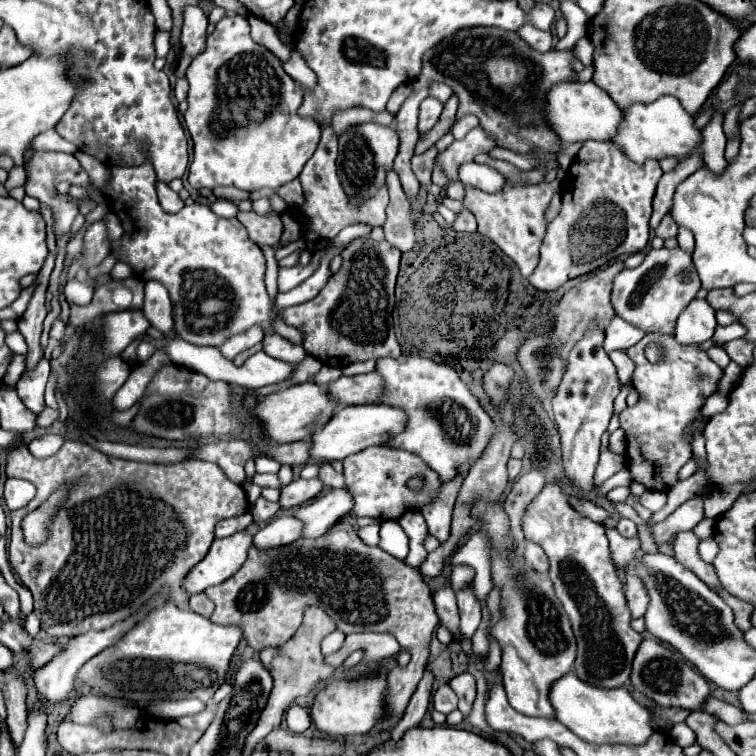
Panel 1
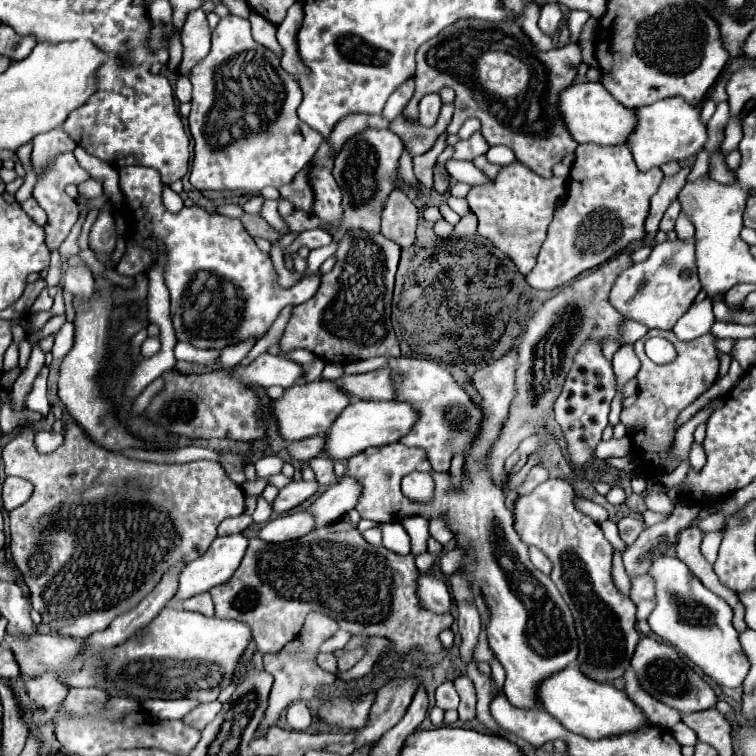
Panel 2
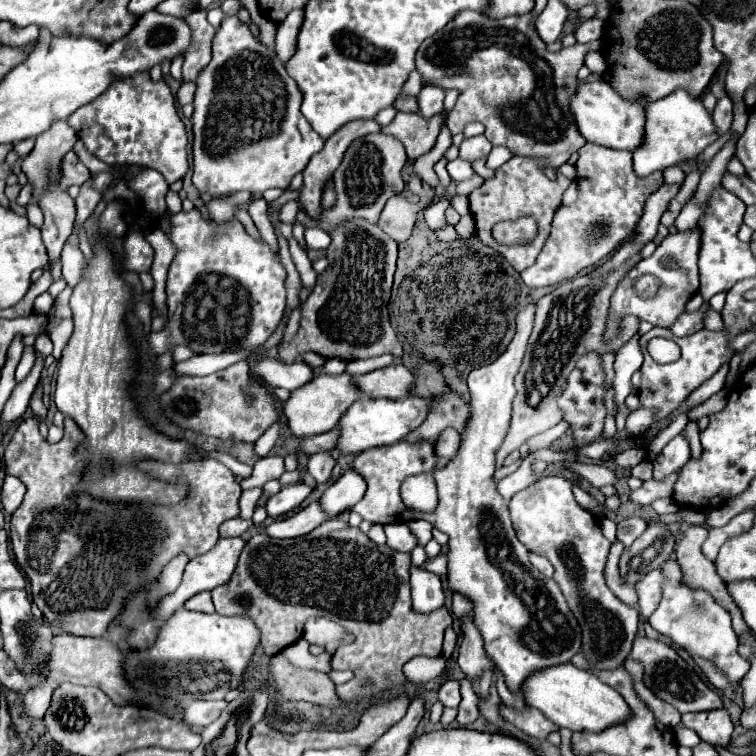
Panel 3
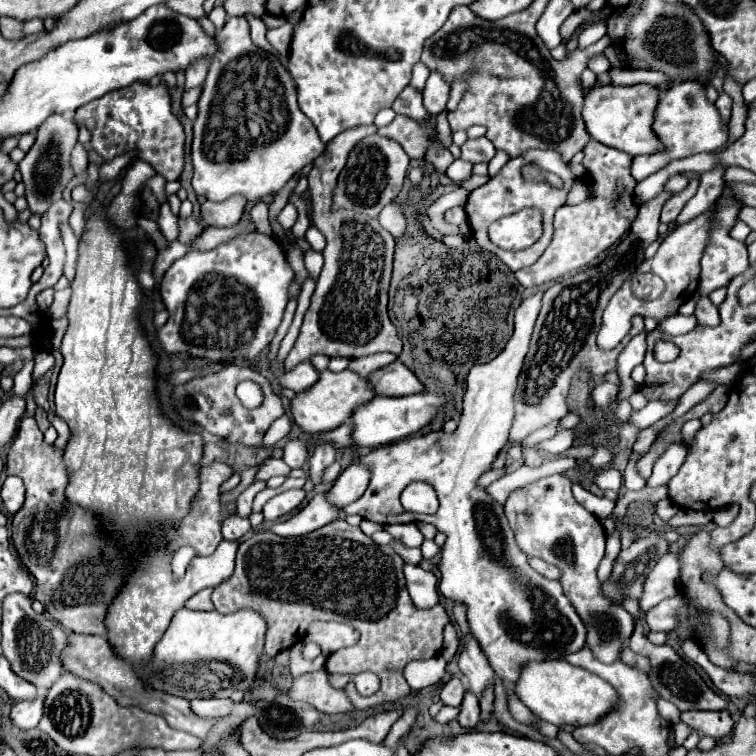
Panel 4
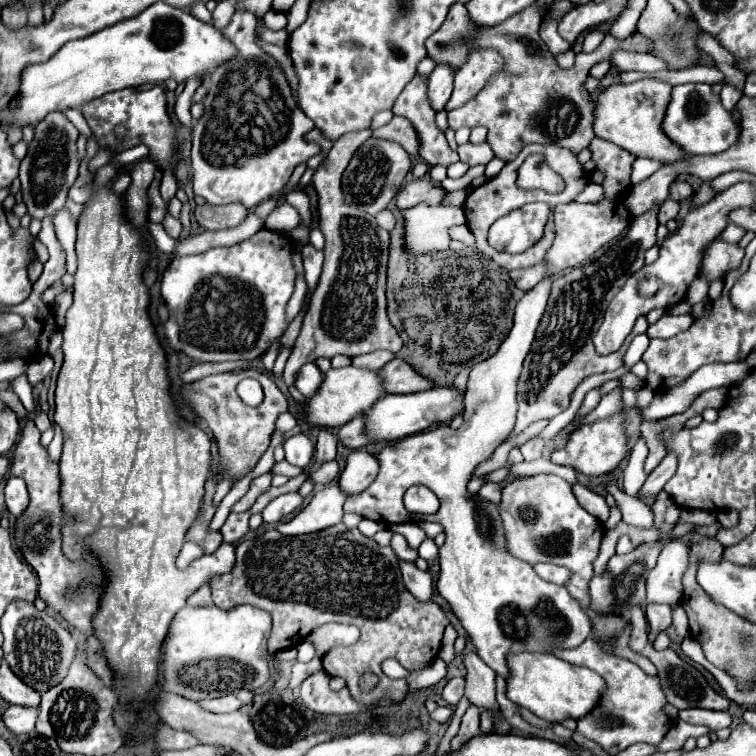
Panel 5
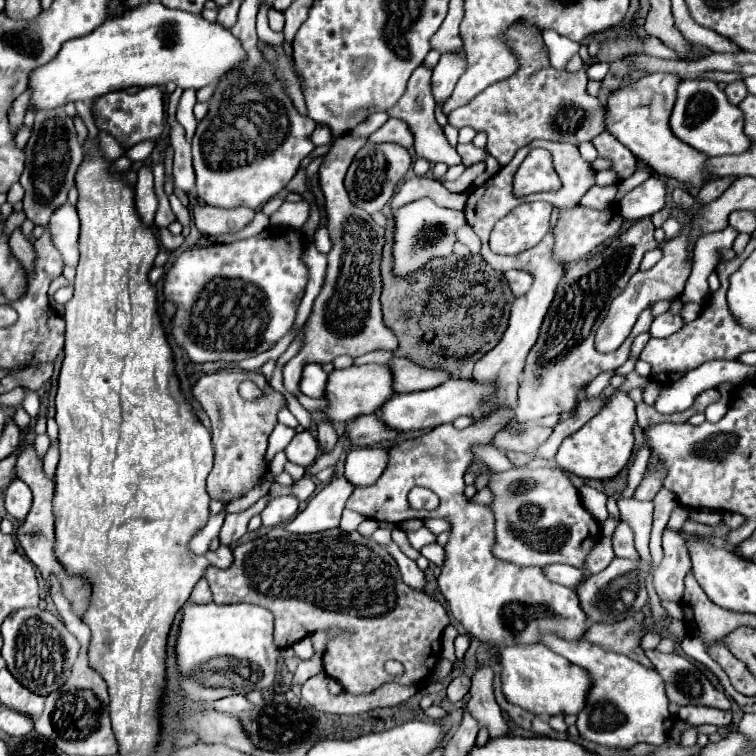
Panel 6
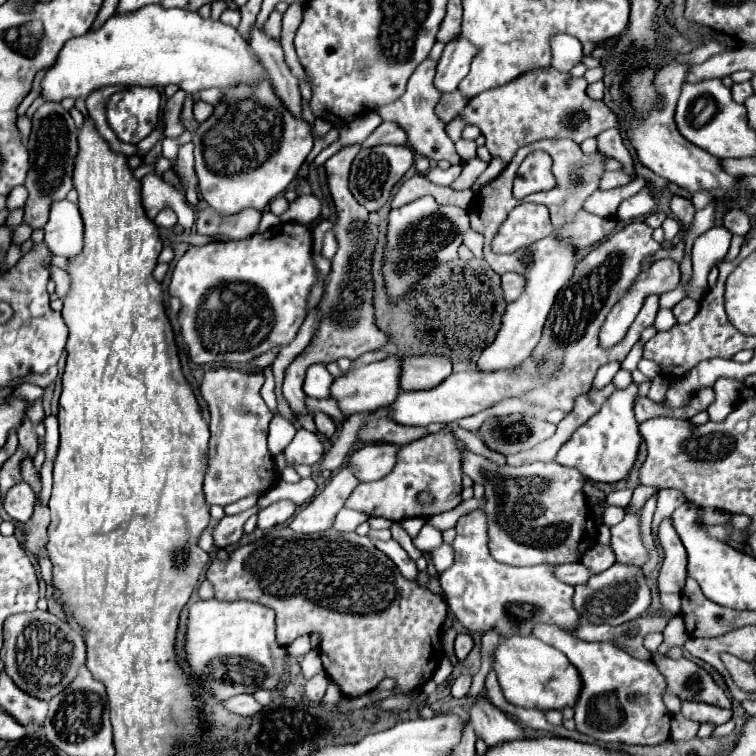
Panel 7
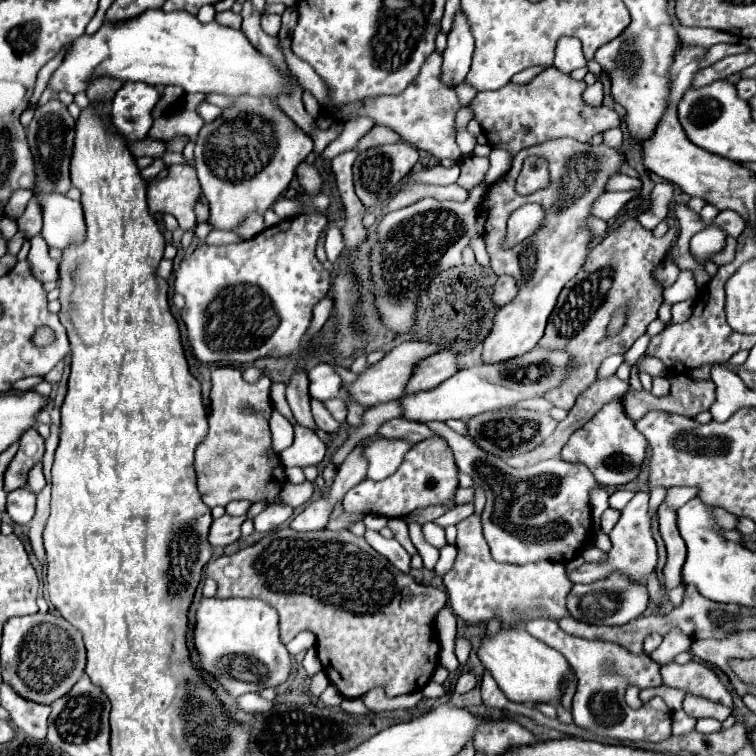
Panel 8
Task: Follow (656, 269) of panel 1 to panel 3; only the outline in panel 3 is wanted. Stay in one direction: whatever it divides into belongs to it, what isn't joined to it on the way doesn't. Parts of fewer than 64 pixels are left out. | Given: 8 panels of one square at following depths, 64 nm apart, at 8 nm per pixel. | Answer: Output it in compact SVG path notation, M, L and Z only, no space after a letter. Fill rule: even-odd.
M696 226L690 232L676 232L676 234L668 234L662 244L656 248L656 252L650 258L640 260L618 284L612 300L610 300L610 318L620 320L626 314L634 314L640 320L648 320L654 326L662 326L668 328L672 324L672 320L676 320L682 312L686 302L698 292L698 252L700 252L700 228ZM642 274L652 274L656 278L662 280L662 288L654 298L640 298L634 292L634 280Z

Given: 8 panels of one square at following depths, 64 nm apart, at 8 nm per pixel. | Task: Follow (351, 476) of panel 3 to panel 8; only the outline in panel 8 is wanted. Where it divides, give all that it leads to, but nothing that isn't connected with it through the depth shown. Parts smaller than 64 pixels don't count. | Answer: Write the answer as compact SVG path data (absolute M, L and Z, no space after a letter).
M376 438L372 444L366 448L366 458L368 458L368 478L372 480L384 480L390 474L398 470L402 464L406 452L414 444L408 444L408 440L384 440Z

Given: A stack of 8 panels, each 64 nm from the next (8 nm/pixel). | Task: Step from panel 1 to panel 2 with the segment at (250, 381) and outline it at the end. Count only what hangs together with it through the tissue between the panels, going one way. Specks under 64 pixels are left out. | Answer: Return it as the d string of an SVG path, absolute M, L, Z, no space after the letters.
M262 354L258 356L250 366L238 366L234 374L244 380L248 386L282 386L290 388L300 382L304 376L304 368L292 360L286 360L282 356L272 356L272 354Z

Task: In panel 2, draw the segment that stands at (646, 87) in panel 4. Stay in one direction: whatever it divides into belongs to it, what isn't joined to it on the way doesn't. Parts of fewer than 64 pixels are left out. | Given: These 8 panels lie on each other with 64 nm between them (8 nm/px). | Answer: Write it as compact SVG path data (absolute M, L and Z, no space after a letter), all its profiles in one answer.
M576 82L560 94L560 112L568 124L570 134L578 142L594 142L600 146L618 146L626 144L628 136L636 128L634 108L622 106L600 82Z

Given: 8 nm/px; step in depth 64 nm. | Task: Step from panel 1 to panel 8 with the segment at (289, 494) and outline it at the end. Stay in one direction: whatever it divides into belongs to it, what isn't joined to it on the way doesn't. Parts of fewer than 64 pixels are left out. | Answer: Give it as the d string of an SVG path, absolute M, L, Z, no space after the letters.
M270 504L254 518L256 532L270 532L282 526L292 516L292 508L288 504Z

